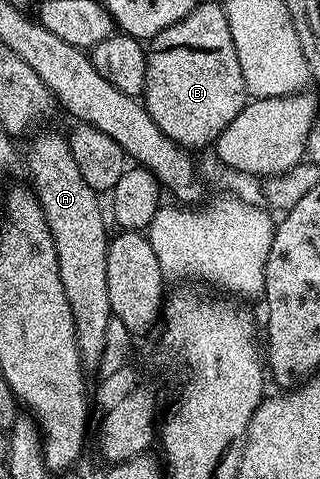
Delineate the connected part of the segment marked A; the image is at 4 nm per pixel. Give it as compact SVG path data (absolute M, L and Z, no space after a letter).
M41 133L29 145L29 177L33 180L31 184L32 192L37 194L37 201L43 207L43 215L47 219L47 227L51 227L51 235L55 239L55 251L59 259L59 279L63 279L63 289L67 291L67 301L71 303L71 311L75 319L75 331L77 332L77 342L79 343L79 355L81 356L81 364L86 370L93 371L98 368L101 356L103 355L104 344L106 342L106 332L108 321L111 316L111 303L107 299L107 251L109 250L110 234L105 234L105 217L107 221L107 213L101 210L101 201L98 190L93 189L87 183L87 179L83 179L83 174L79 172L79 167L75 163L75 155L71 155L71 147L68 140L64 136L61 137L57 133Z

